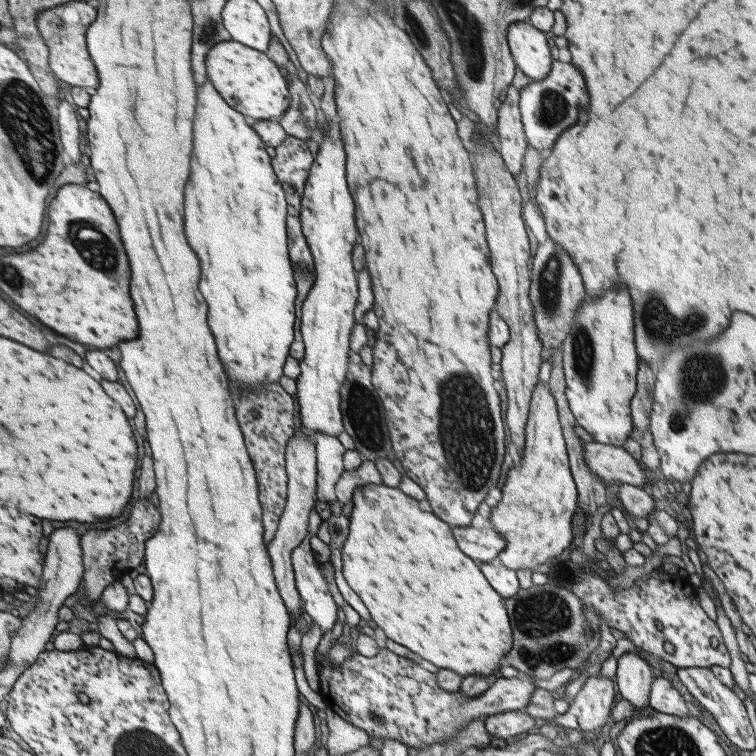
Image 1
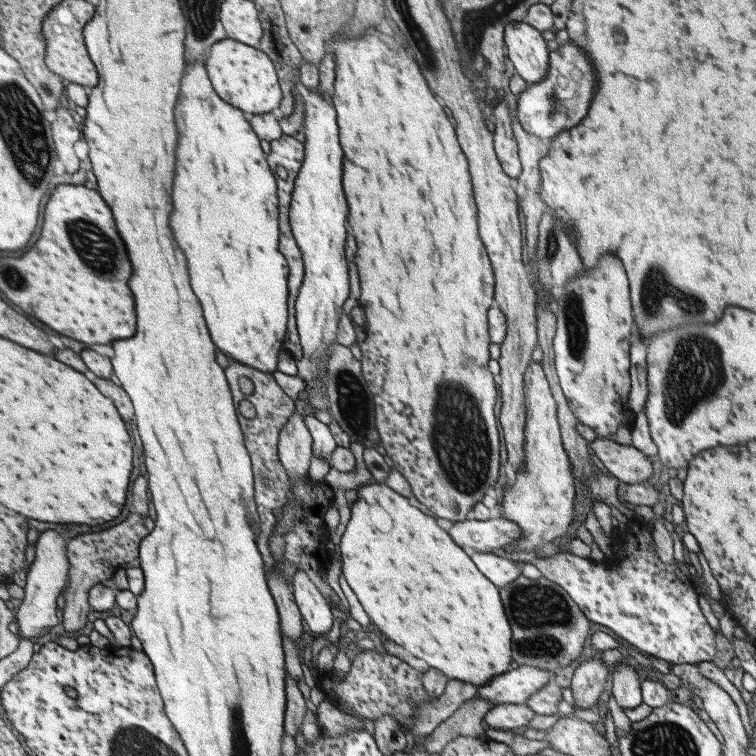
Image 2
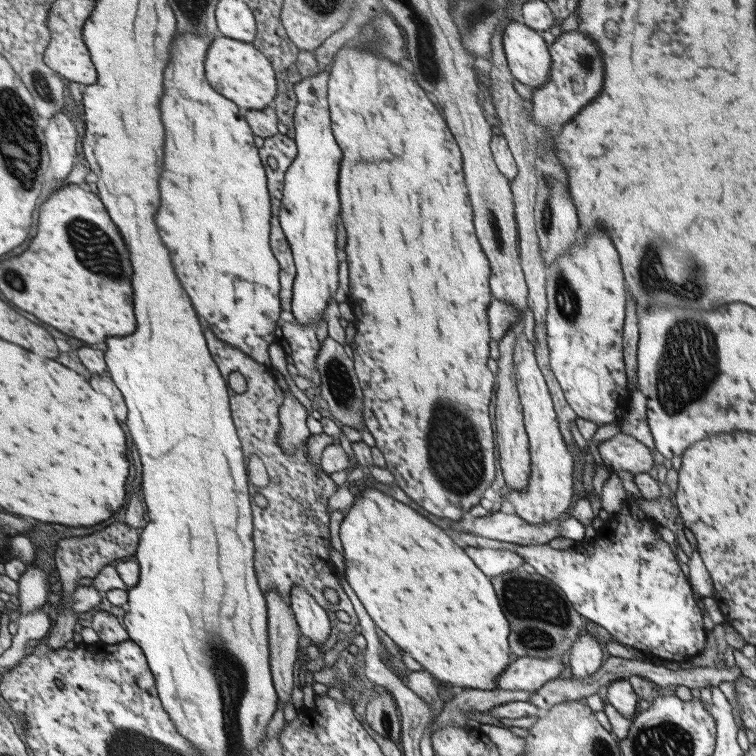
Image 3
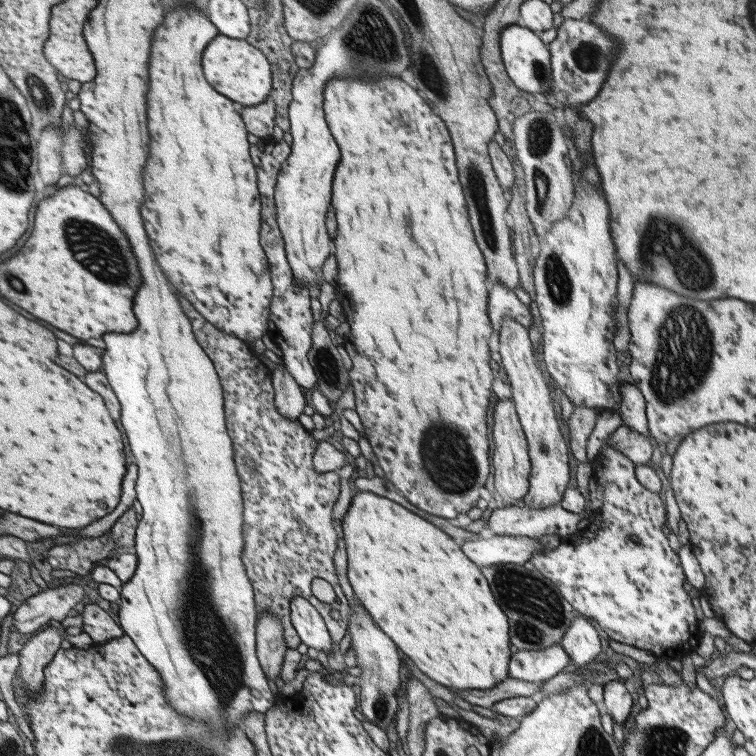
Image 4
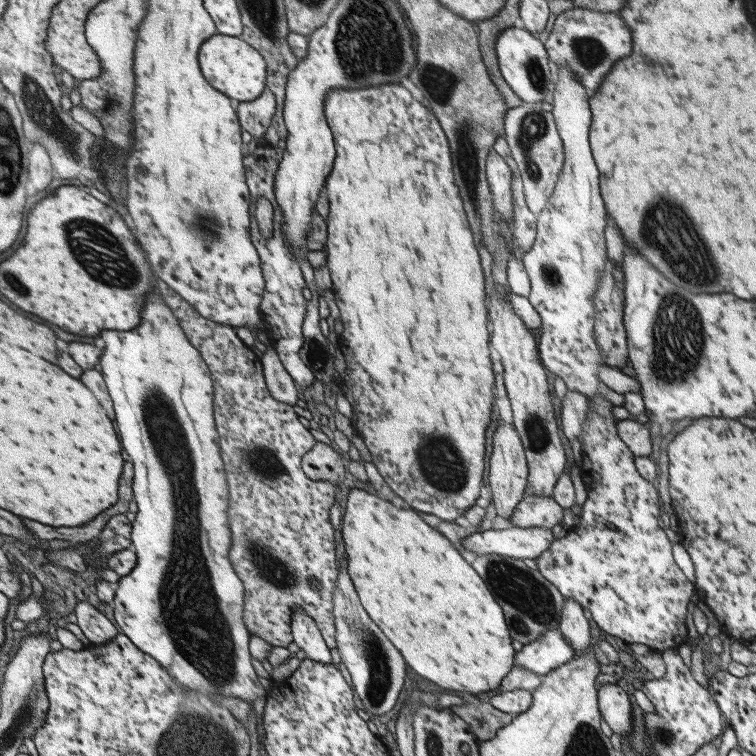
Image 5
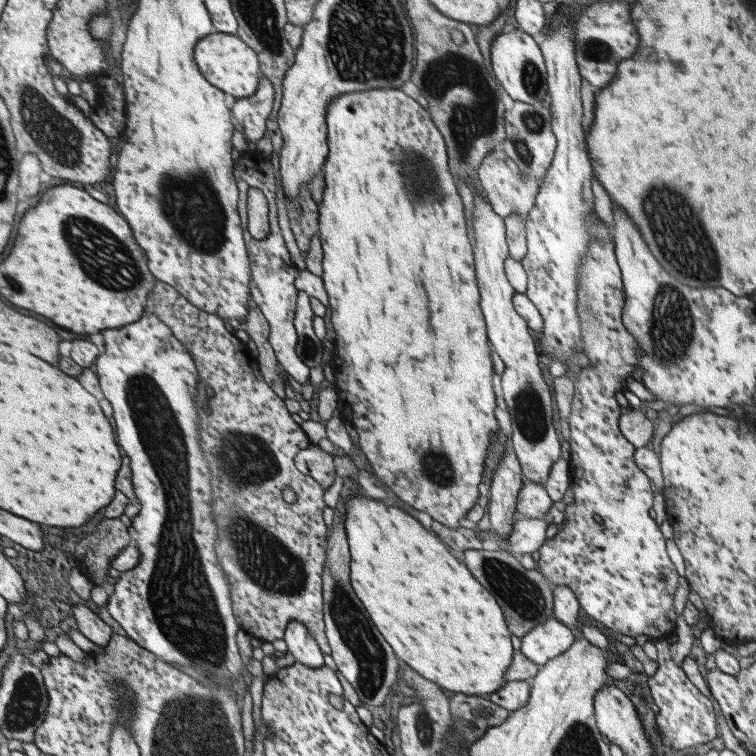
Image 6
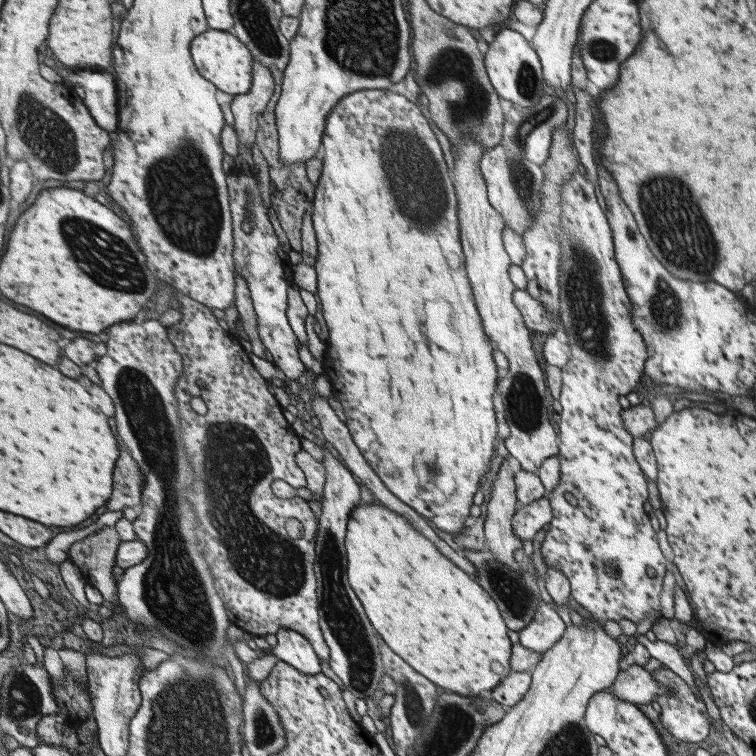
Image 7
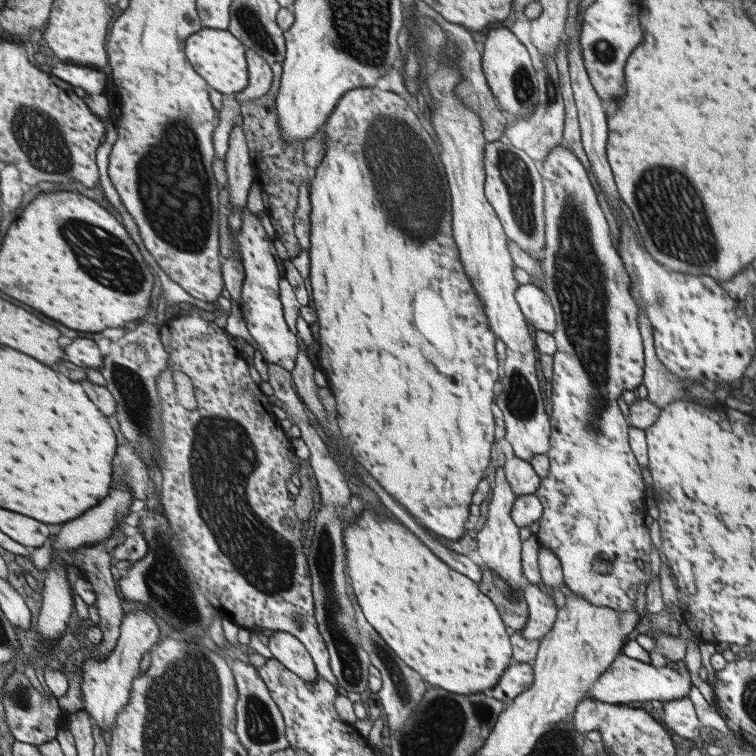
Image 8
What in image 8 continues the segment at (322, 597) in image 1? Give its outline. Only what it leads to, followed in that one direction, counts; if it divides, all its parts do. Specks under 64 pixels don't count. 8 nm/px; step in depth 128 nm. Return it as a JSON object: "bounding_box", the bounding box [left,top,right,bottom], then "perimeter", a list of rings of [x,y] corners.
{"bounding_box":[265,631,319,680],"perimeter":[[[276,631],[274,635],[265,641],[273,656],[280,660],[289,670],[295,672],[307,680],[318,680],[319,672],[315,660],[307,646],[289,632]]]}

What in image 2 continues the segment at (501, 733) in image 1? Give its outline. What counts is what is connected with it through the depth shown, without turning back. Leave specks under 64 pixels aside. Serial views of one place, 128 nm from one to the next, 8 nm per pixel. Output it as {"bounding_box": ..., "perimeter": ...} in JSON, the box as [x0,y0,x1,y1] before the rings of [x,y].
{"bounding_box":[483,703,535,730],"perimeter":[[[505,703],[493,705],[483,717],[489,728],[513,730],[519,726],[527,726],[529,720],[535,716],[533,710],[524,703]]]}

